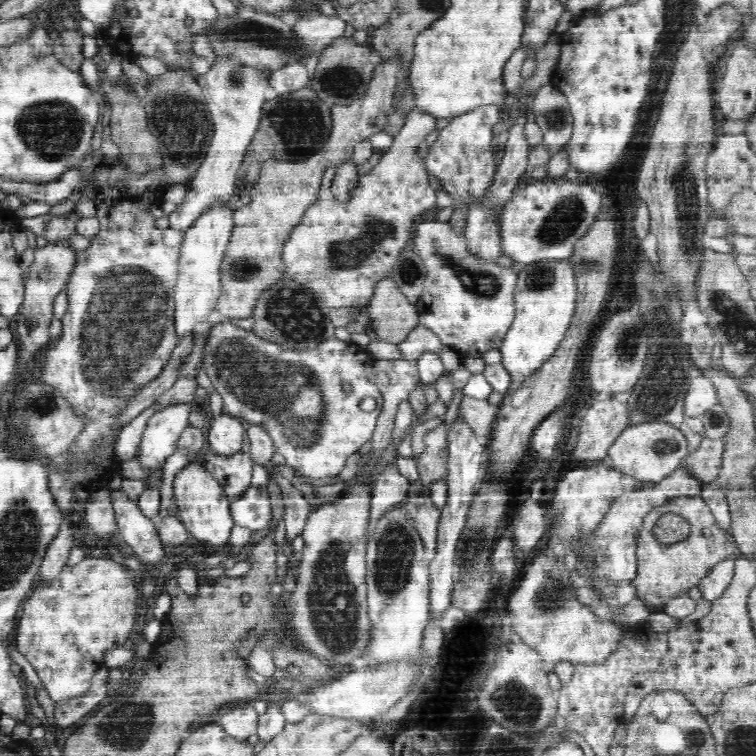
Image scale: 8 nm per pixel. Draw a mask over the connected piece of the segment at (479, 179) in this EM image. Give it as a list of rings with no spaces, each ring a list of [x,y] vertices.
[[[498,105],[482,106],[451,118],[448,125],[439,132],[424,159],[429,174],[439,181],[441,191],[454,201],[454,210],[466,204],[466,212],[470,215],[474,208],[486,206],[491,198],[500,168],[496,162],[496,136],[492,133],[494,124],[499,122],[499,108]]]

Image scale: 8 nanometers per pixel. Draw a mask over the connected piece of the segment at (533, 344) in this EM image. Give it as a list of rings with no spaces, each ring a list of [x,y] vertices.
[[[570,257],[540,259],[517,273],[513,299],[515,319],[499,348],[501,364],[512,377],[511,390],[526,380],[530,372],[540,368],[558,348],[574,316],[577,294],[575,267]]]

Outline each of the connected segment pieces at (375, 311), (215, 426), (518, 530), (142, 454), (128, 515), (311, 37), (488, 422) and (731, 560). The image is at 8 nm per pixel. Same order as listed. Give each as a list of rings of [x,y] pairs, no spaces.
[[[392,279],[383,281],[375,286],[375,294],[366,310],[371,317],[370,327],[377,336],[383,341],[397,344],[420,326],[420,313],[416,305],[398,291]]]
[[[222,412],[211,421],[208,440],[216,454],[234,454],[241,449],[245,432],[247,428],[240,418]]]
[[[528,500],[520,510],[518,524],[514,528],[514,544],[520,552],[532,552],[548,530],[547,510]]]
[[[172,402],[172,404],[168,404],[168,406],[156,412],[148,421],[147,429],[143,434],[135,461],[152,468],[151,480],[154,480],[156,475],[156,470],[153,470],[154,466],[164,465],[165,460],[173,454],[172,444],[176,444],[177,437],[180,436],[182,428],[188,423],[190,412],[192,412],[190,402]]]
[[[112,490],[111,499],[117,512],[117,531],[128,546],[132,547],[143,563],[155,564],[166,558],[167,547],[159,535],[156,521],[146,518],[135,501],[124,497],[118,490]]]
[[[337,12],[332,16],[319,13],[298,19],[293,28],[299,33],[299,36],[304,40],[304,45],[312,53],[320,53],[320,50],[327,47],[333,39],[344,35],[346,23]]]
[[[464,394],[458,412],[464,416],[464,420],[479,440],[480,436],[488,438],[493,433],[499,405],[492,404],[487,399],[478,400]]]
[[[730,552],[730,554],[726,554],[726,558],[712,564],[712,568],[708,568],[708,572],[700,577],[696,586],[700,590],[702,598],[713,601],[728,588],[732,574],[734,574],[735,560],[736,555],[734,552]]]

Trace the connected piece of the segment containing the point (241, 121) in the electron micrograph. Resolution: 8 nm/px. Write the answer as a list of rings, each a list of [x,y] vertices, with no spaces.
[[[224,54],[218,56],[211,69],[203,76],[196,76],[202,87],[205,102],[211,112],[214,123],[214,134],[204,163],[198,168],[191,181],[192,192],[189,192],[178,205],[175,212],[169,215],[170,227],[188,228],[205,210],[206,204],[212,204],[217,198],[229,198],[236,192],[235,182],[244,153],[258,130],[266,100],[266,90],[270,88],[268,73],[264,70],[242,64],[235,56]]]

